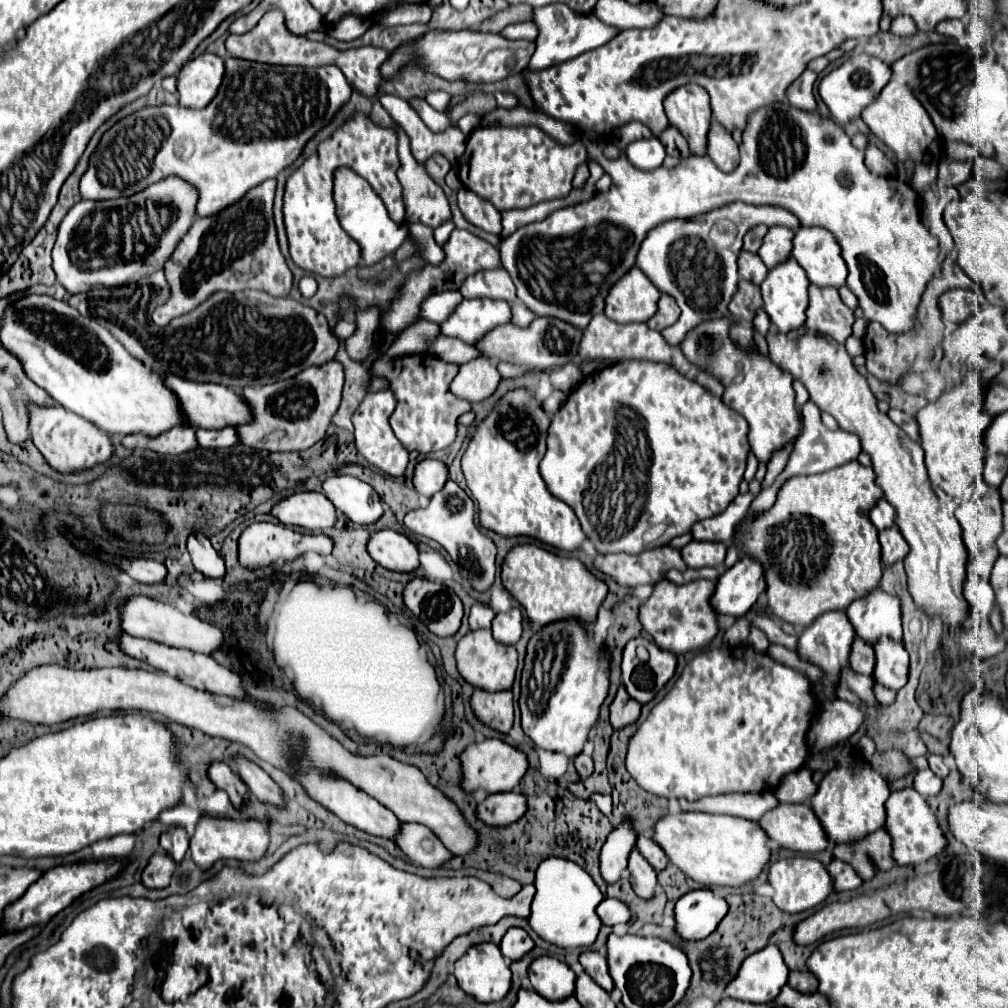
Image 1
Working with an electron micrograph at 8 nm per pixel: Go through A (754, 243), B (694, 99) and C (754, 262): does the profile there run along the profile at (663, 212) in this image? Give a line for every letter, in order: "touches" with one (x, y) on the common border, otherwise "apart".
A: apart
B: touches (697, 154)
C: apart

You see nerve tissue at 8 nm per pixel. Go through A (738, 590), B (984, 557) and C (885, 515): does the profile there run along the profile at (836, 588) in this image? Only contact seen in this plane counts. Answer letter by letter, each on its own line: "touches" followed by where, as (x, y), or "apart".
A: touches (762, 569)
B: apart
C: touches (869, 517)

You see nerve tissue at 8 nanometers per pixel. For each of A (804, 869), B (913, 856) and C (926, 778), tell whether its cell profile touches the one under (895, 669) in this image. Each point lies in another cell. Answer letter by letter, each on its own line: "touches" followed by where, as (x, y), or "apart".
A: apart
B: apart
C: apart

